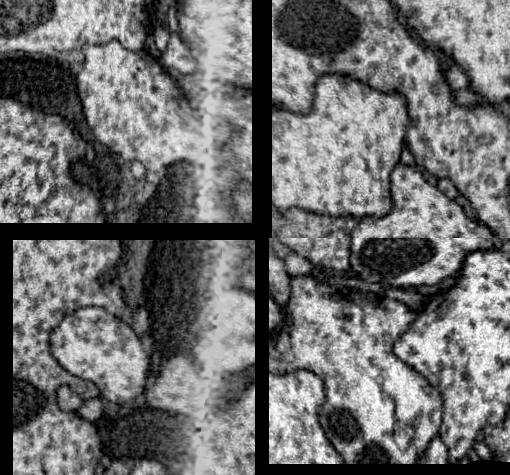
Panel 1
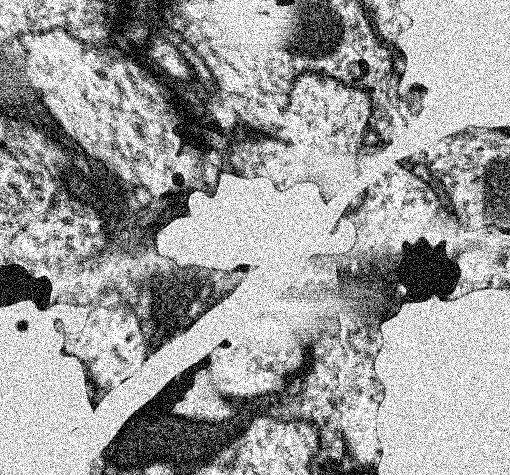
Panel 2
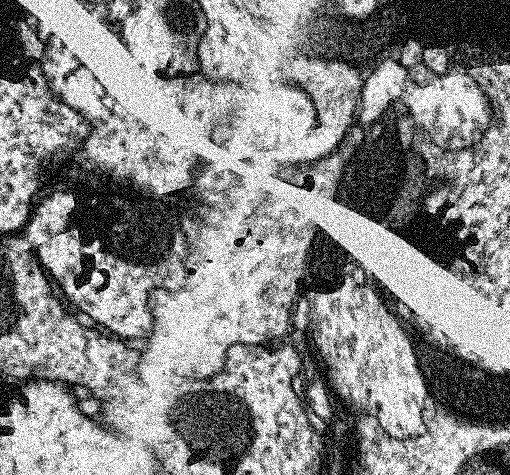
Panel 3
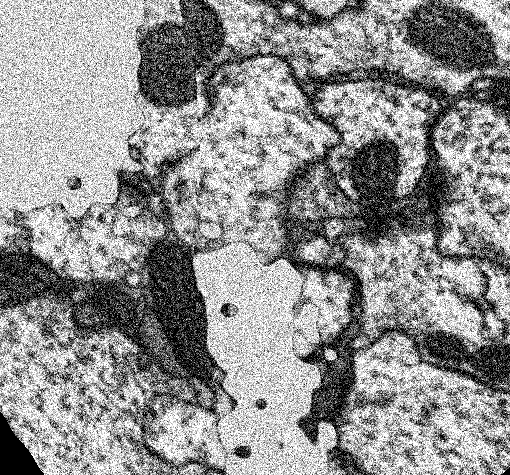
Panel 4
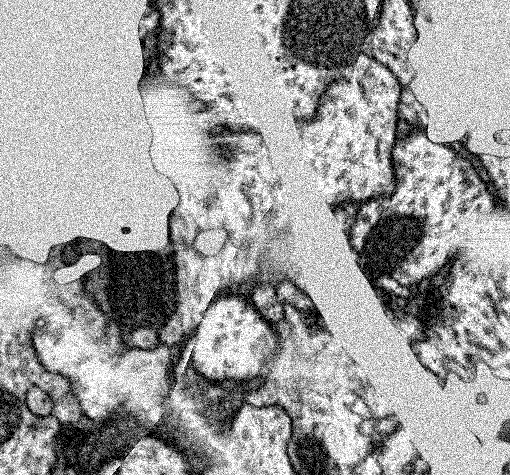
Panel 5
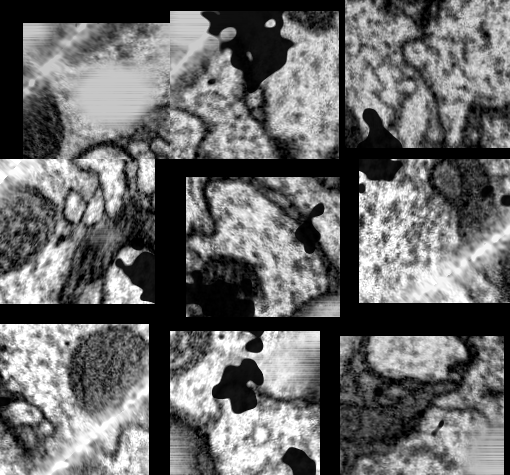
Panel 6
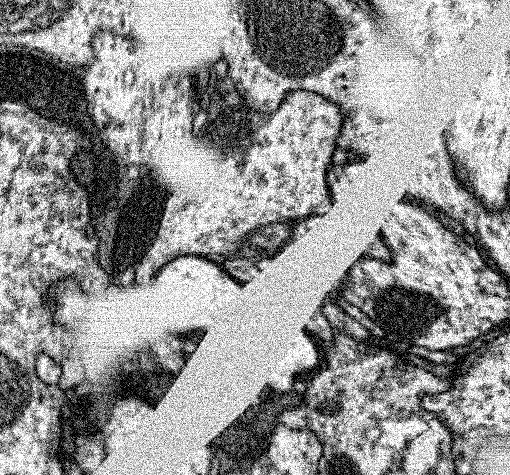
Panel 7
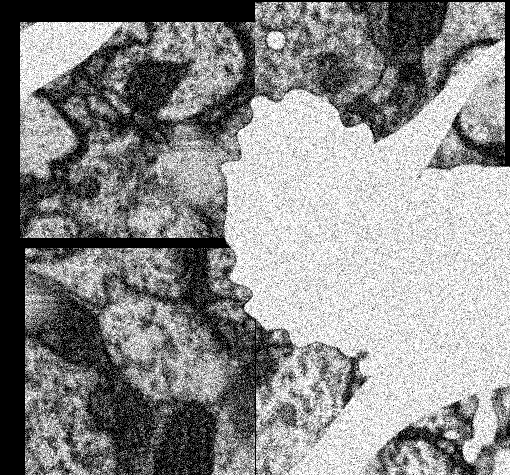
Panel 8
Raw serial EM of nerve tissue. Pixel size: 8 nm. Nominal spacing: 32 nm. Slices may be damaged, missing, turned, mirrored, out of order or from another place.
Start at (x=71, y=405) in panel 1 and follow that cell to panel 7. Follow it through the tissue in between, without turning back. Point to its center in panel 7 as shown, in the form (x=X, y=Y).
(x=47, y=369)

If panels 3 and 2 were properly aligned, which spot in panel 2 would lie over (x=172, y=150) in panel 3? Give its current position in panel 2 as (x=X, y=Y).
(x=327, y=386)

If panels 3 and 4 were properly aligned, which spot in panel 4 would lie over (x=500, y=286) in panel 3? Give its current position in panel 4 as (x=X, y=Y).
(x=21, y=334)

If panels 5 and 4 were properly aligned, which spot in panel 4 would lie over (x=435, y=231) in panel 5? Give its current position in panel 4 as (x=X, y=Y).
(x=401, y=140)

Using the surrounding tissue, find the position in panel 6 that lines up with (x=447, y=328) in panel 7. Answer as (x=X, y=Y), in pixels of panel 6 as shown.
(x=263, y=303)

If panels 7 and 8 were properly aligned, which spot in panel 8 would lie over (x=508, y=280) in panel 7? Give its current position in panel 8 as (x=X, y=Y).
(x=245, y=37)

